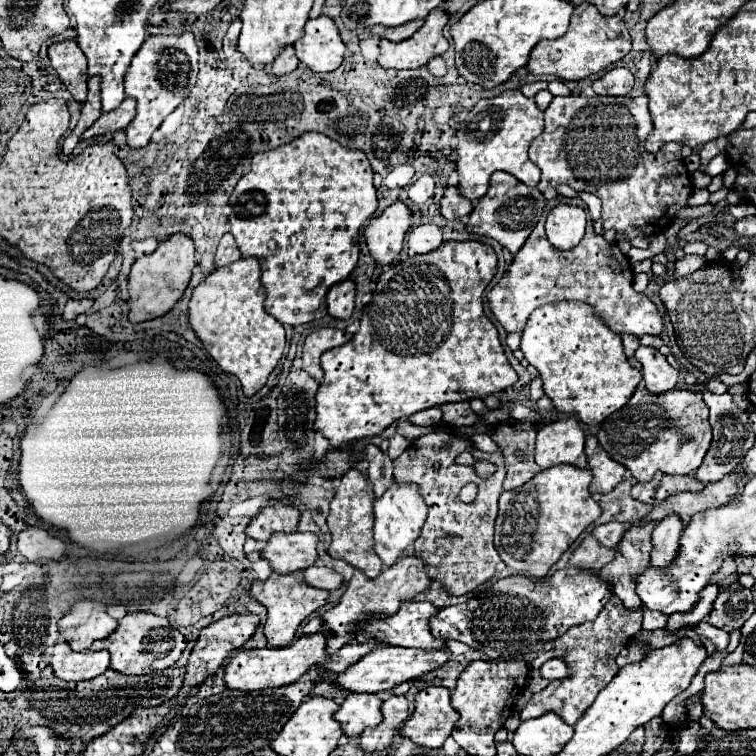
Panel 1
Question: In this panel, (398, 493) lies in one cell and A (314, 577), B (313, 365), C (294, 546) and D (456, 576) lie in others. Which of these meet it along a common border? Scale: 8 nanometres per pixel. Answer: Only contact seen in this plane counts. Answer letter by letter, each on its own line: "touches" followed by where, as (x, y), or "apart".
A: apart
B: apart
C: apart
D: touches (423, 502)

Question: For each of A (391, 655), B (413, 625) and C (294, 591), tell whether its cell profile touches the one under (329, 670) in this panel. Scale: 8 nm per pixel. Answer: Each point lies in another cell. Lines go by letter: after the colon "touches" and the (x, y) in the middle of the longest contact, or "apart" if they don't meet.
A: touches (356, 662)
B: touches (370, 640)
C: touches (283, 646)

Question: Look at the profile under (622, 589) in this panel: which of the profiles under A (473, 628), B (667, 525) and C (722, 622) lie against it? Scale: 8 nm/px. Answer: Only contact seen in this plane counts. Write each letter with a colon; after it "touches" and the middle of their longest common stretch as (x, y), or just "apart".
A: touches (606, 579)
B: touches (651, 544)
C: apart

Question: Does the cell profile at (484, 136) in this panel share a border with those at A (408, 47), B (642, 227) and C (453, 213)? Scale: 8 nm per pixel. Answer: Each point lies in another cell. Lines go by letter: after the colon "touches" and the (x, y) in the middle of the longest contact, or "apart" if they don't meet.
A: apart
B: touches (529, 147)
C: touches (464, 196)

